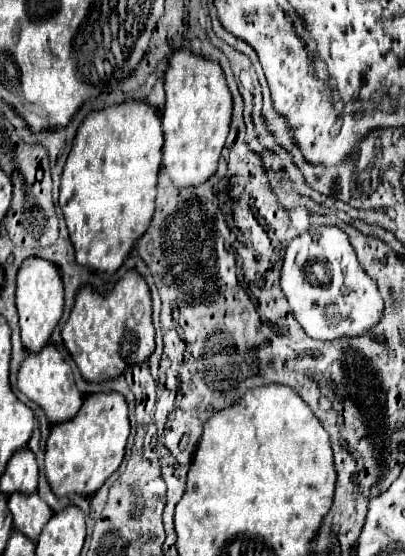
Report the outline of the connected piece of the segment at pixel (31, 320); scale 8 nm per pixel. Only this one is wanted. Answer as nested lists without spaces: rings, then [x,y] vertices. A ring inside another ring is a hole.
[[[29,258],[17,274],[17,310],[21,324],[21,340],[29,352],[39,352],[49,344],[51,334],[63,314],[65,292],[59,268],[43,258]]]

